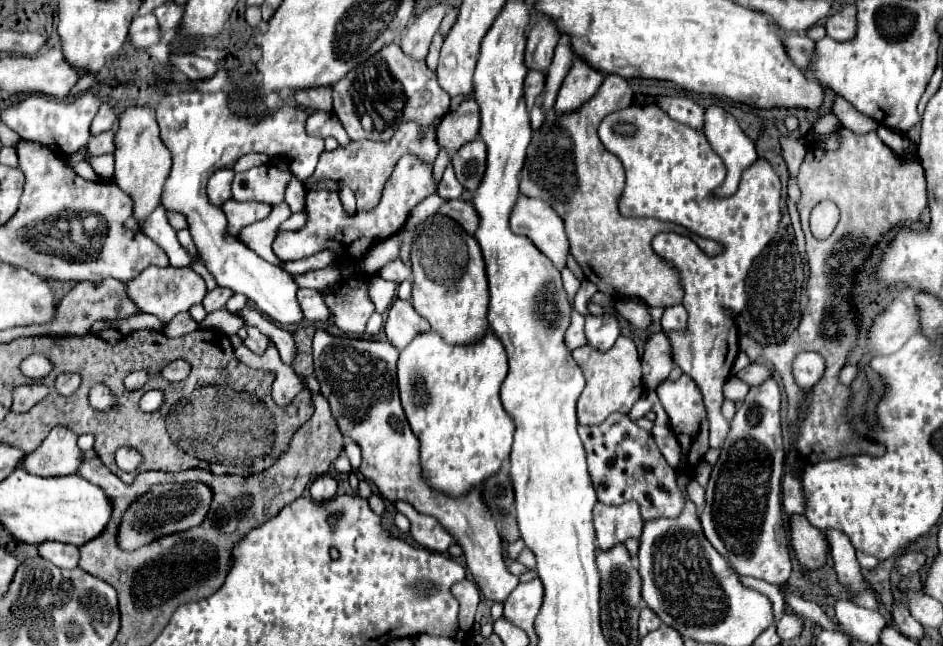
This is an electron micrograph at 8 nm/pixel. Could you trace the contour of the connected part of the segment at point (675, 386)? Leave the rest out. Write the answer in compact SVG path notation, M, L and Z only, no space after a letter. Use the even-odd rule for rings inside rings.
M681 375L677 381L669 381L665 379L659 387L657 387L657 395L659 395L659 401L663 401L663 409L667 411L669 415L669 421L673 425L673 431L679 439L679 445L681 445L681 451L683 451L683 459L681 459L681 465L679 465L679 487L683 489L685 493L685 481L687 481L687 475L683 473L683 467L685 463L689 463L691 467L699 463L699 459L707 453L709 449L709 441L707 441L707 435L709 435L709 425L707 425L707 415L705 415L705 407L703 407L703 401L701 401L701 391L699 387L695 385L695 381L687 375ZM695 439L697 439L697 453L691 453L693 451L693 445L695 445Z

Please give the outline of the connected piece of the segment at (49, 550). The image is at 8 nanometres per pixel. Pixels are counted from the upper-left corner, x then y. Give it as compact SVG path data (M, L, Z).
M47 541L47 543L37 545L37 551L43 559L51 561L53 565L57 565L61 569L77 567L79 549L75 545L67 545L67 543L59 543L59 541Z

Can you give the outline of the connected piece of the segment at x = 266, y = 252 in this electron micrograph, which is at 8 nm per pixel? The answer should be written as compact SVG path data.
M285 203L275 205L273 211L271 211L271 215L269 215L267 219L257 221L257 223L253 223L253 225L247 225L247 227L239 233L241 243L243 243L245 247L249 247L251 251L255 251L261 259L265 259L265 261L269 261L269 263L275 263L277 267L283 267L281 261L277 259L277 255L273 253L271 243L273 243L273 239L275 239L277 227L279 227L285 219L289 219L289 215L291 215L291 211L289 211L289 207L287 207Z

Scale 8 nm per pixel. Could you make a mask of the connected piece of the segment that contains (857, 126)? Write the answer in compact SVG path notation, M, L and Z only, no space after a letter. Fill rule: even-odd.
M835 95L833 101L833 113L837 115L837 119L843 123L843 127L851 129L853 133L869 133L869 131L877 131L877 123L875 119L861 115L857 109L851 107L851 103L847 103L843 97Z

